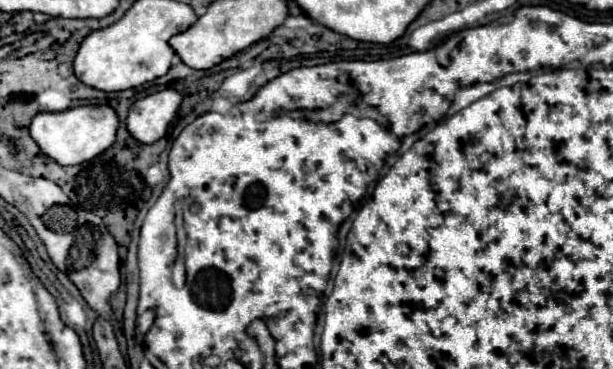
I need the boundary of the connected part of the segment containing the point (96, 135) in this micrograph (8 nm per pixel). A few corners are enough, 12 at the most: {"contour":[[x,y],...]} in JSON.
{"contour":[[111,106],[39,112],[31,136],[63,166],[117,138]]}

